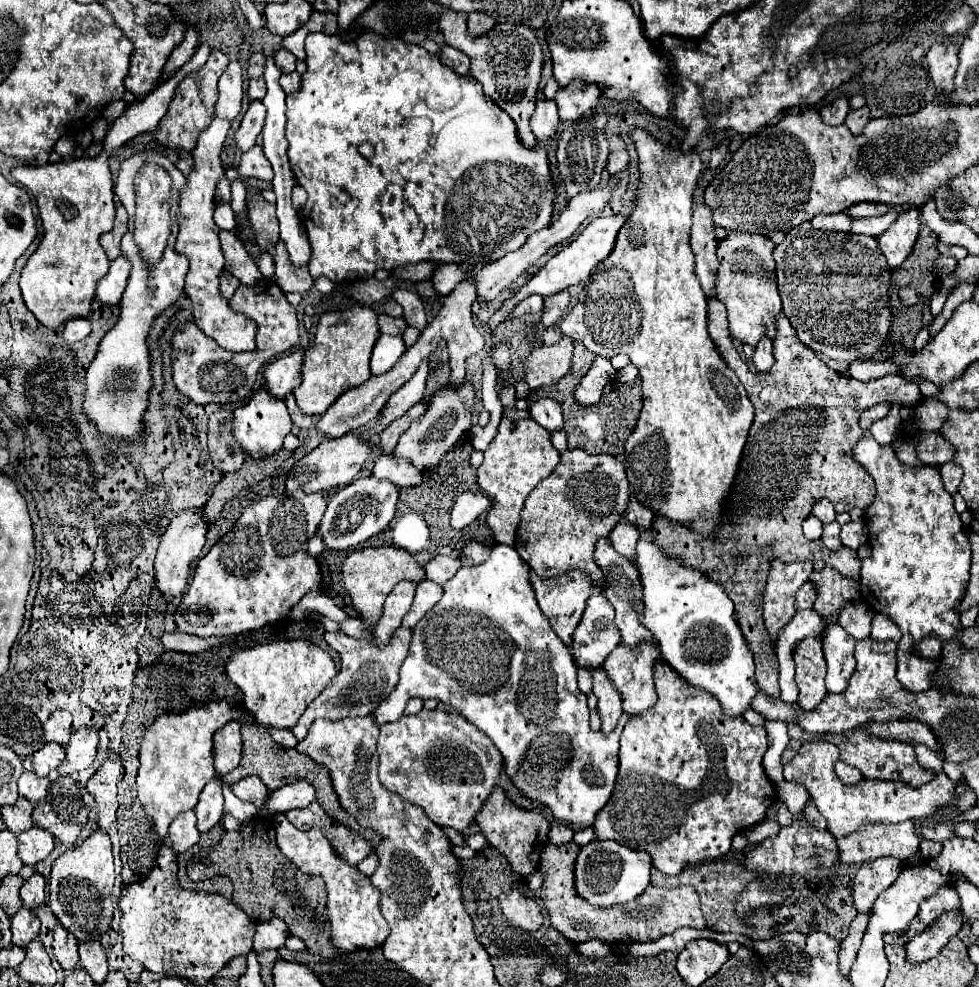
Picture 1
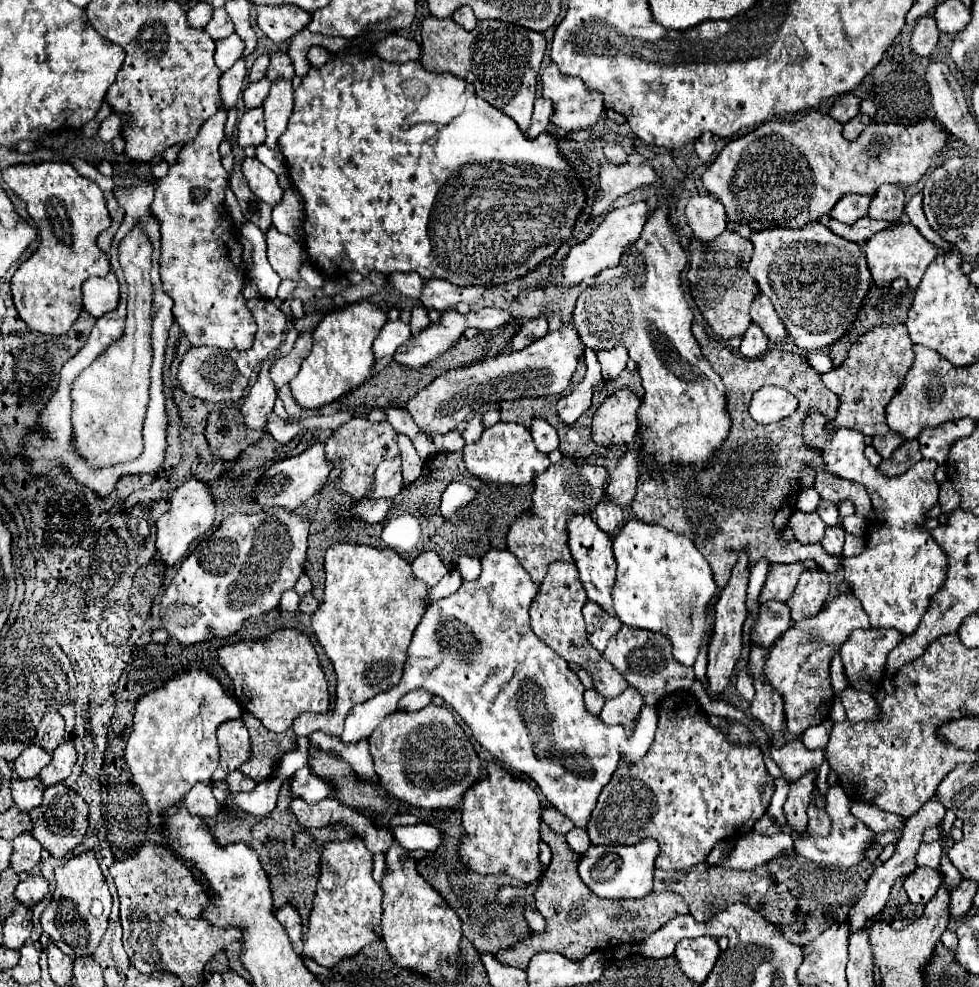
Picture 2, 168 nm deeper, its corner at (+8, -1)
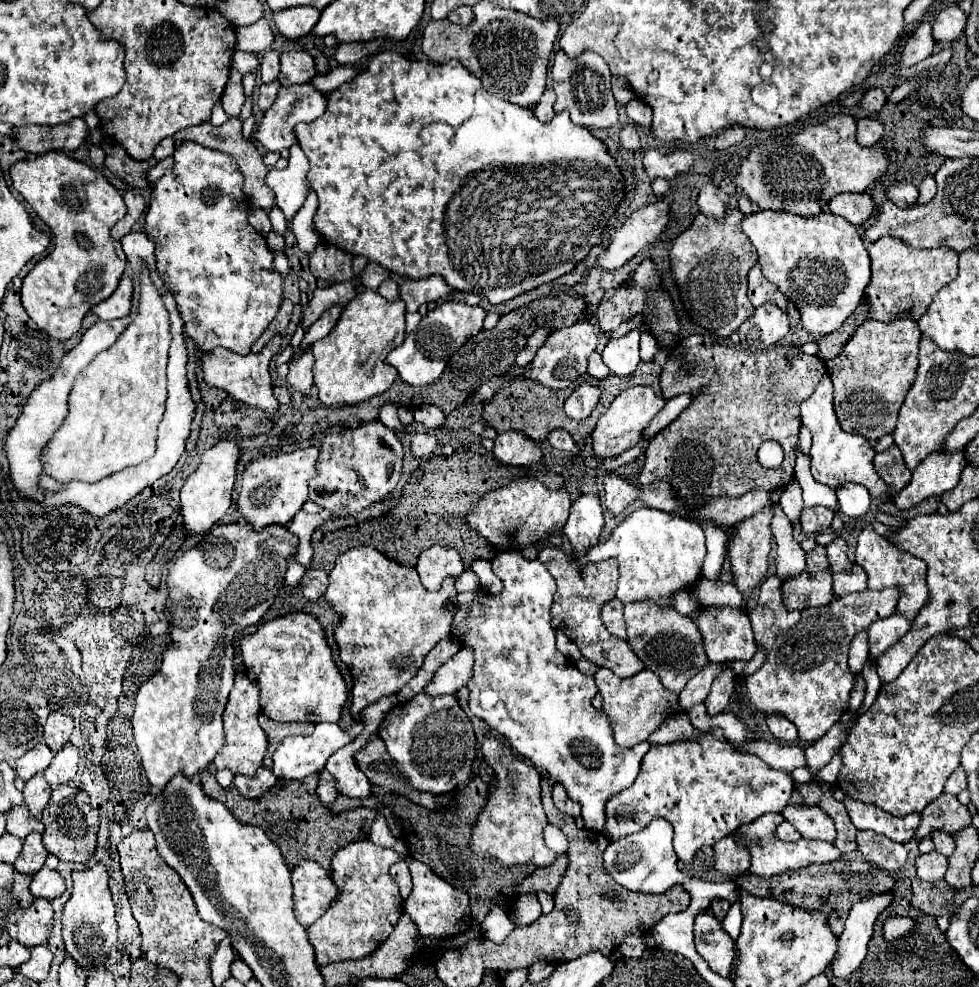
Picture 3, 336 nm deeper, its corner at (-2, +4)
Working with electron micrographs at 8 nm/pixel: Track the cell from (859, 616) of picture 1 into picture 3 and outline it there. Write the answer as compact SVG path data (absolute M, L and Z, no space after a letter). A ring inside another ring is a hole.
M769 576L761 584L761 594L759 594L757 606L749 612L755 640L767 652L767 660L761 666L761 670L745 678L747 698L751 700L751 704L755 704L765 714L781 712L787 718L791 718L799 730L799 740L803 740L803 742L819 740L839 720L839 716L843 712L847 712L849 692L853 688L853 678L855 678L847 666L847 652L849 652L853 636L861 630L867 630L871 622L877 622L877 620L883 620L883 618L895 614L897 594L899 592L895 592L895 588L885 588L879 592L863 590L863 592L853 592L853 594L835 598L827 606L789 612L789 610L785 610L783 600L781 600L781 580L777 576Z

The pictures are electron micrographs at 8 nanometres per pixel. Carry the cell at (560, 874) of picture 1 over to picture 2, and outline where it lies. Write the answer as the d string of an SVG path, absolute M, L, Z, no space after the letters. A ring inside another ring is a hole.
M541 821L541 839L553 851L551 863L543 873L539 889L535 891L535 905L543 913L547 929L541 935L533 933L527 941L519 941L517 945L513 945L513 949L501 949L501 953L497 953L495 959L501 961L503 965L527 969L529 959L541 951L557 951L571 961L581 961L591 951L613 951L615 947L625 943L635 945L645 937L649 937L651 933L655 933L659 927L663 927L669 919L689 913L683 897L673 891L663 893L653 891L643 899L625 899L625 901L601 899L589 887L583 885L577 873L577 859L581 859L581 855L567 845L565 835L553 833Z

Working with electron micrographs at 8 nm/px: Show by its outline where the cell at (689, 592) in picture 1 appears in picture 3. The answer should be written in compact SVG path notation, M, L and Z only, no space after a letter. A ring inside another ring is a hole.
M637 508L611 532L607 542L591 550L591 556L575 558L580 566L615 558L619 564L617 598L623 604L651 600L659 608L673 608L673 594L679 590L693 590L699 584L705 554L705 534L699 524L663 510Z

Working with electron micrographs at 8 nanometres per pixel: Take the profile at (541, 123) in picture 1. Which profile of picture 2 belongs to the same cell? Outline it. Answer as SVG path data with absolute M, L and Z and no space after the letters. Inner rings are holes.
M535 99L535 111L533 111L533 119L531 119L531 127L527 129L527 135L531 139L535 139L539 133L543 133L549 127L549 117L553 113L551 101L549 99Z

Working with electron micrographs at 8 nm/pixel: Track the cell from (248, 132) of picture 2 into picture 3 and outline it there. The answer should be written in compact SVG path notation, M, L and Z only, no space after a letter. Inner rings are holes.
M293 84L293 86L285 86L279 90L277 100L273 102L273 106L263 114L261 124L257 126L255 138L257 142L265 148L265 150L275 150L281 152L283 148L289 148L293 144L297 144L293 128L297 122L313 122L315 118L319 118L327 108L325 96L321 92L317 92L311 84Z

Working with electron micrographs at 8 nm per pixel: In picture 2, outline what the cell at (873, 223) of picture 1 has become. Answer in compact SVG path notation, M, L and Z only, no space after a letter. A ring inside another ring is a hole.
M881 185L869 203L869 217L897 221L903 215L905 193L899 185Z

